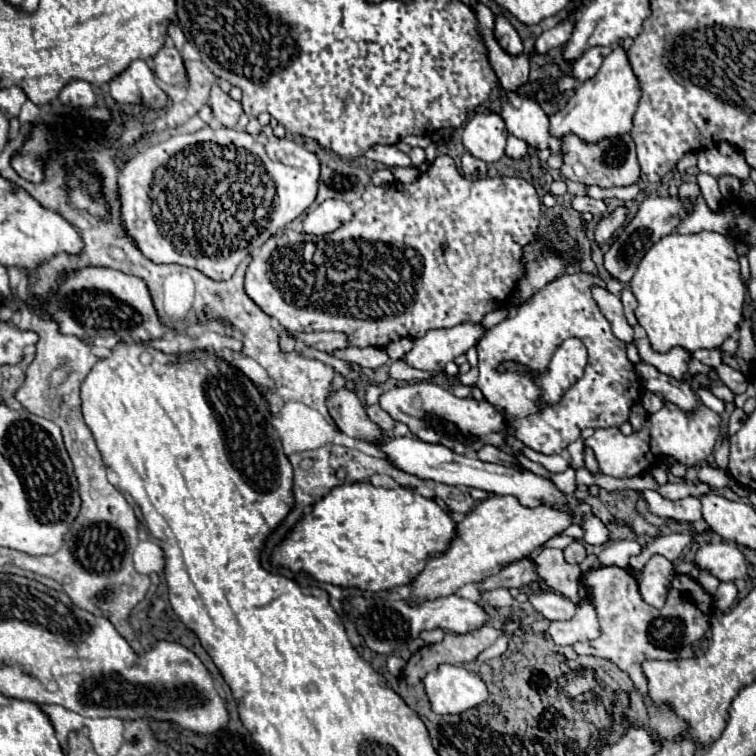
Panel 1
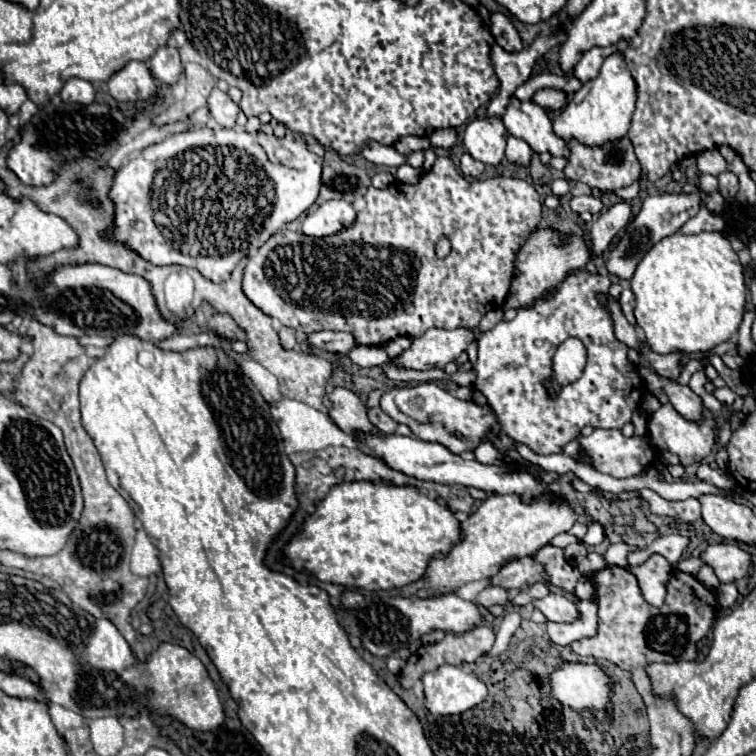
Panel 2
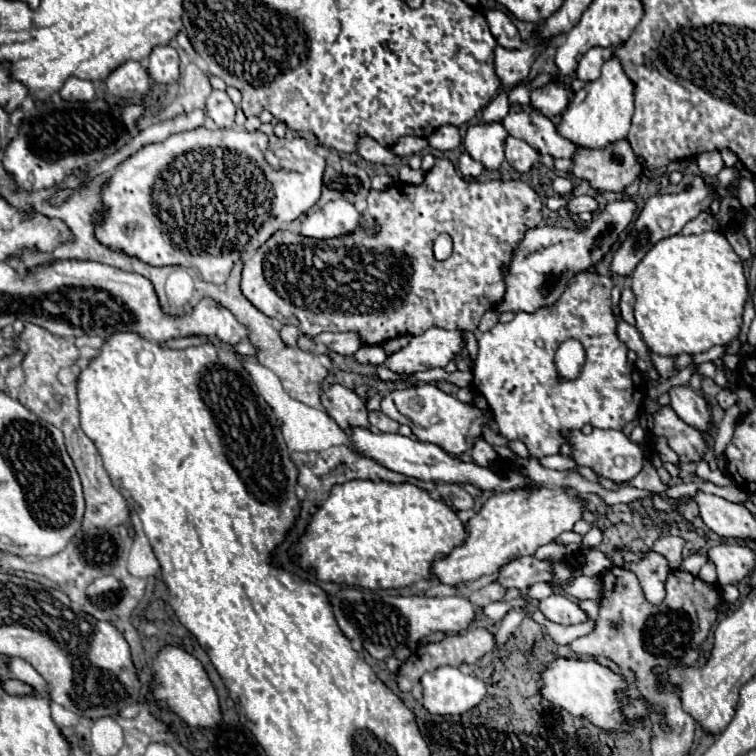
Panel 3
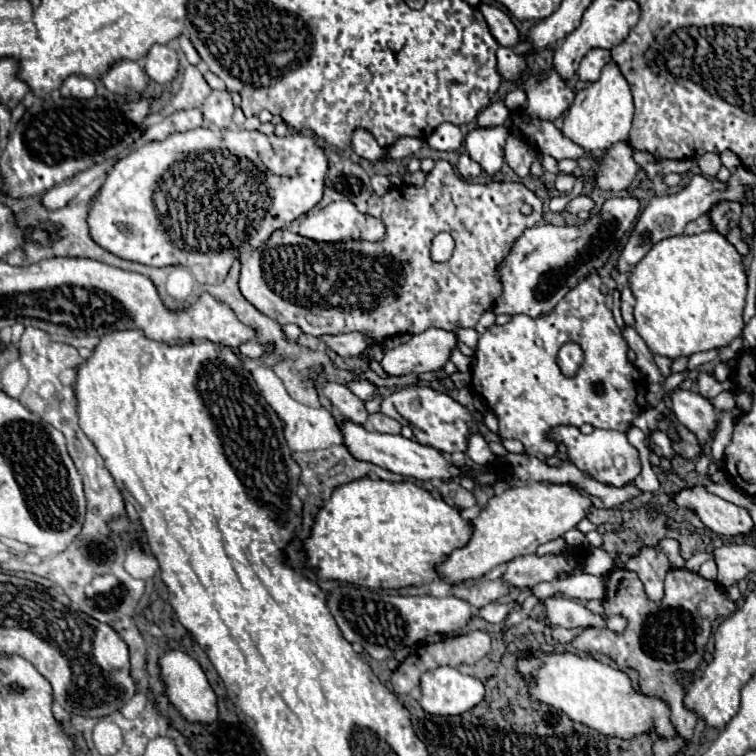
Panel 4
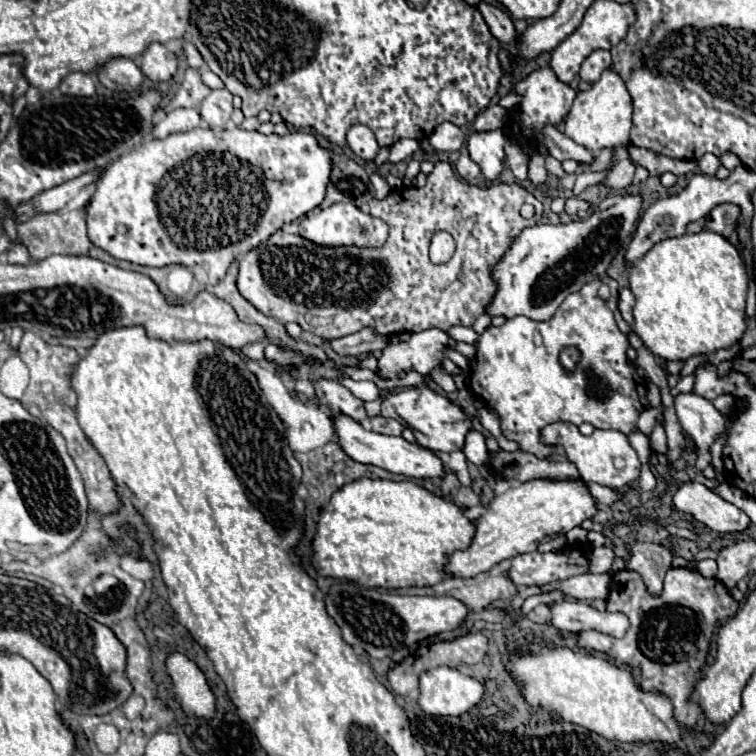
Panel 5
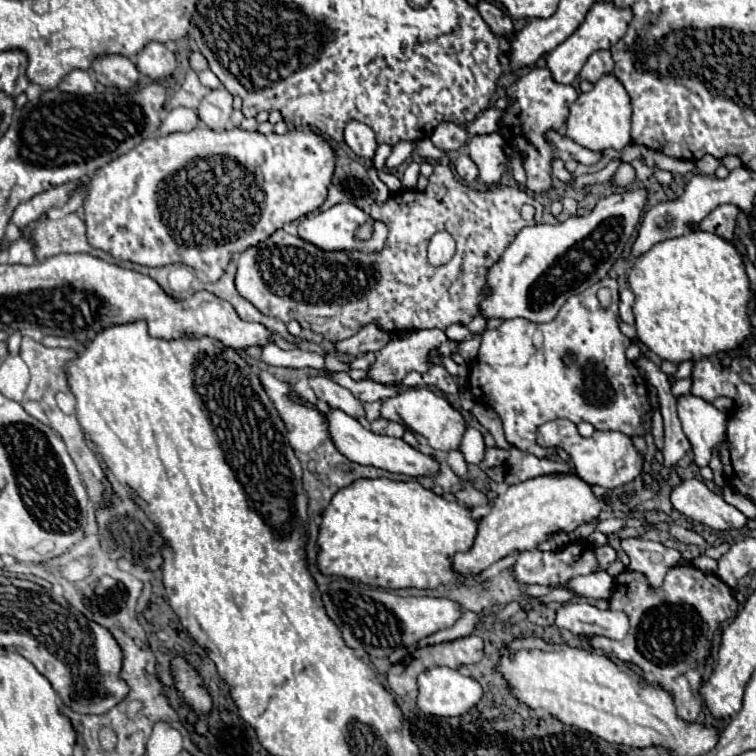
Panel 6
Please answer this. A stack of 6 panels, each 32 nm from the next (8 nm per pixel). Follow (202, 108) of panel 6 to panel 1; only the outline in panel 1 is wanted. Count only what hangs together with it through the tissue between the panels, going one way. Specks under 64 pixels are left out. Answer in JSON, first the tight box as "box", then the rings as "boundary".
{"box":[210,84,243,128],"boundary":[[[218,84],[212,86],[212,94],[210,94],[210,108],[212,108],[212,114],[214,118],[226,126],[226,128],[234,128],[240,114],[243,114],[242,106],[240,102],[234,102],[226,92],[222,92],[218,88]]]}

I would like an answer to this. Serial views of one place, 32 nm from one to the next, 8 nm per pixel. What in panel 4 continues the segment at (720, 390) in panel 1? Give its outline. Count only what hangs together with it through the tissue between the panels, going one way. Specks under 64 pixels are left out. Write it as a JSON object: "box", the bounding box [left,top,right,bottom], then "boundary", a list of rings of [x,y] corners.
{"box":[712,392,736,412],"boundary":[[[722,392],[722,394],[718,394],[714,400],[712,400],[712,404],[718,408],[718,410],[722,410],[722,412],[728,412],[728,410],[732,410],[732,408],[736,408],[736,394],[734,392]]]}

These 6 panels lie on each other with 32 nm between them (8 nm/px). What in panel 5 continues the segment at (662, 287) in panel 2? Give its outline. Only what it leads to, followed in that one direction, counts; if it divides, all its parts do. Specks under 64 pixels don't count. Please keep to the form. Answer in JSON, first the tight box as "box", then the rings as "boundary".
{"box":[630,230,748,360],"boundary":[[[708,230],[654,244],[630,268],[630,290],[636,296],[634,332],[652,354],[664,360],[688,360],[698,354],[712,354],[722,348],[732,348],[742,340],[748,328],[744,312],[748,296],[748,272],[744,260],[724,236]]]}

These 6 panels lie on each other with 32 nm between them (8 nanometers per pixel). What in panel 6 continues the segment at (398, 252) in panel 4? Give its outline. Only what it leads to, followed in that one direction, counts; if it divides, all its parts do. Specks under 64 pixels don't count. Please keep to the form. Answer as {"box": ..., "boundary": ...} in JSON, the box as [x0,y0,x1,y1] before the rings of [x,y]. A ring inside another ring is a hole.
{"box":[236,164,542,342],"boundary":[[[436,164],[432,176],[428,178],[428,188],[424,192],[418,190],[404,190],[396,192],[388,198],[386,204],[371,206],[370,217],[363,224],[364,232],[369,238],[372,236],[373,223],[377,220],[388,226],[388,240],[384,250],[378,254],[358,254],[356,250],[346,254],[326,254],[318,250],[314,244],[304,242],[298,236],[286,234],[284,230],[276,230],[268,240],[260,242],[244,250],[238,256],[238,270],[236,270],[236,290],[248,302],[258,306],[262,314],[274,316],[282,322],[298,320],[302,328],[322,334],[330,342],[340,342],[354,336],[364,324],[378,322],[384,330],[422,330],[422,328],[440,328],[446,330],[450,324],[470,322],[478,316],[478,298],[486,282],[488,268],[504,254],[504,248],[516,238],[516,234],[528,226],[520,216],[524,204],[532,204],[536,208],[534,224],[542,220],[542,204],[536,202],[530,194],[520,188],[510,186],[494,186],[486,192],[470,190],[468,186],[460,184],[452,170],[444,164]],[[446,230],[456,240],[456,254],[444,266],[430,266],[426,258],[426,248],[430,238]]]}

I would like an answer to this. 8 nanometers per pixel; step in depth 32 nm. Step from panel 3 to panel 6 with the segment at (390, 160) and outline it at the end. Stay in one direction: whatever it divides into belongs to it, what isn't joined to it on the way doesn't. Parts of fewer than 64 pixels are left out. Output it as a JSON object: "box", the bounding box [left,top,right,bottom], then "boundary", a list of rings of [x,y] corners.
{"box":[344,120,376,158],"boundary":[[[348,120],[344,128],[344,142],[362,158],[374,158],[376,152],[376,140],[374,132],[370,126],[358,122],[358,120]]]}

